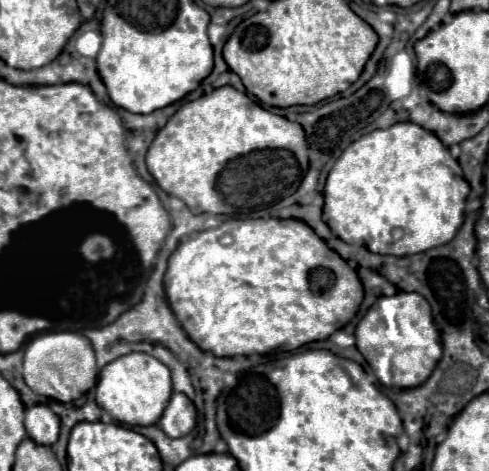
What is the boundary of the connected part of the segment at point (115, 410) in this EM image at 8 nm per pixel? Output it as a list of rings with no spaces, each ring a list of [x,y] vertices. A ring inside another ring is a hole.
[[[128,353],[108,363],[98,377],[96,383],[96,403],[104,407],[112,419],[126,425],[154,425],[168,405],[168,397],[172,395],[170,371],[164,363],[148,353]]]

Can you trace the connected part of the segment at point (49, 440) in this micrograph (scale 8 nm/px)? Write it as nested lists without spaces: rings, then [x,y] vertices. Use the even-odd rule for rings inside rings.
[[[34,405],[26,409],[26,431],[38,445],[54,445],[60,433],[60,419],[48,405]]]

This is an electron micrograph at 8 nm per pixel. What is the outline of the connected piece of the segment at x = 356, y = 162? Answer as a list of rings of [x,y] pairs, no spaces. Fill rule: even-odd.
[[[396,123],[388,129],[362,135],[336,159],[324,185],[322,221],[350,245],[362,245],[380,255],[404,257],[452,241],[464,221],[468,193],[470,185],[464,181],[458,161],[434,133],[416,123]]]

